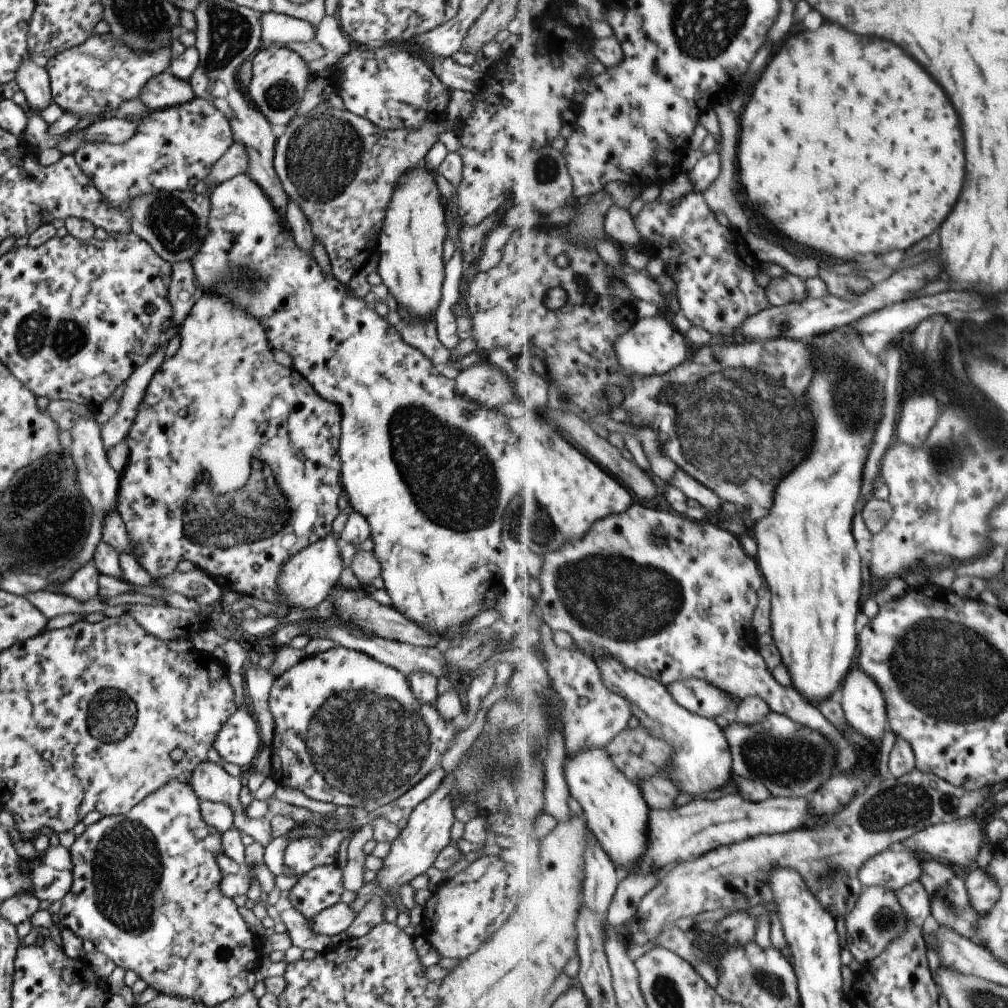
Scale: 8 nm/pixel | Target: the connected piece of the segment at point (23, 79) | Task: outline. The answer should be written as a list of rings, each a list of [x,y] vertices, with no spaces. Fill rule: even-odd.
[[[28,56],[15,72],[14,81],[23,93],[28,108],[35,113],[41,112],[51,104],[48,74],[44,67],[37,66]]]

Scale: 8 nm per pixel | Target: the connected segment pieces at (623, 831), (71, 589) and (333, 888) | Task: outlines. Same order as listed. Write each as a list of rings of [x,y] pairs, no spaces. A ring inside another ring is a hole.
[[[591,749],[571,757],[564,768],[572,795],[581,803],[592,834],[607,851],[616,868],[625,876],[637,871],[650,847],[652,808],[638,784],[615,766],[605,749]]]
[[[87,561],[83,566],[79,566],[74,573],[70,574],[70,579],[60,584],[59,593],[73,597],[77,602],[84,603],[98,595],[96,583],[99,576],[98,570],[93,566],[93,562]]]
[[[336,864],[320,866],[297,879],[290,888],[288,900],[297,912],[309,920],[313,915],[339,902],[343,891],[341,871]]]

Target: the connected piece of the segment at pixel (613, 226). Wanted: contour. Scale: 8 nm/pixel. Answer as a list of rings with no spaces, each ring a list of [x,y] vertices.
[[[613,206],[606,217],[607,238],[621,244],[629,244],[631,247],[639,247],[644,244],[644,238],[636,227],[631,214],[619,206]]]

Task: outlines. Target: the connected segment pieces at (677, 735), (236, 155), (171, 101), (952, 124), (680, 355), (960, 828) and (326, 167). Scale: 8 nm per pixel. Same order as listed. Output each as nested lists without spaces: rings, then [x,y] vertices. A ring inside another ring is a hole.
[[[595,657],[593,660],[601,669],[604,683],[631,703],[632,714],[640,720],[640,724],[647,727],[654,737],[665,739],[674,746],[676,756],[672,766],[665,769],[661,776],[671,779],[681,793],[693,792],[697,796],[713,792],[731,780],[729,774],[734,772],[732,747],[724,730],[714,720],[687,710],[675,700],[666,685],[625,666],[616,658]]]
[[[231,143],[225,152],[212,164],[212,169],[206,176],[213,186],[246,172],[247,159],[245,149],[237,143]]]
[[[163,72],[151,77],[143,85],[138,98],[148,109],[161,110],[184,105],[195,96],[187,81]]]
[[[823,24],[815,34],[807,32],[803,56],[803,32],[791,36],[781,50],[771,58],[763,76],[753,88],[753,96],[743,112],[743,132],[739,142],[739,168],[743,186],[751,202],[761,204],[765,214],[789,238],[811,246],[817,252],[837,256],[841,260],[855,260],[859,254],[881,254],[889,250],[907,250],[919,240],[931,236],[955,208],[965,182],[965,150],[961,120],[941,84],[927,74],[927,70],[909,56],[901,46],[877,36],[859,36],[839,24]]]
[[[654,315],[639,319],[623,335],[618,338],[615,350],[623,368],[634,378],[647,375],[667,374],[683,364],[689,356],[687,337],[675,329],[665,316]]]
[[[973,817],[957,819],[950,823],[939,823],[931,825],[925,830],[919,831],[916,835],[909,837],[903,844],[912,851],[918,851],[924,856],[931,856],[934,859],[943,860],[963,873],[971,871],[977,865],[977,858],[985,834],[983,828],[977,824]]]
[[[321,102],[309,110],[309,112],[293,116],[285,125],[281,136],[278,136],[275,139],[274,153],[272,156],[272,165],[275,174],[277,175],[288,200],[293,201],[294,204],[298,206],[298,209],[301,210],[305,220],[308,222],[312,235],[319,240],[321,246],[326,250],[326,254],[330,260],[333,278],[337,279],[343,286],[345,286],[347,281],[367,264],[369,259],[376,256],[375,248],[378,245],[378,236],[384,217],[385,207],[389,202],[389,197],[391,196],[397,177],[400,177],[406,170],[413,168],[415,165],[419,165],[419,162],[423,161],[423,157],[435,142],[435,136],[440,132],[443,132],[441,122],[435,121],[425,122],[414,128],[382,129],[372,122],[369,122],[369,119],[366,119],[365,117],[357,116],[345,109],[333,108],[328,103]]]

